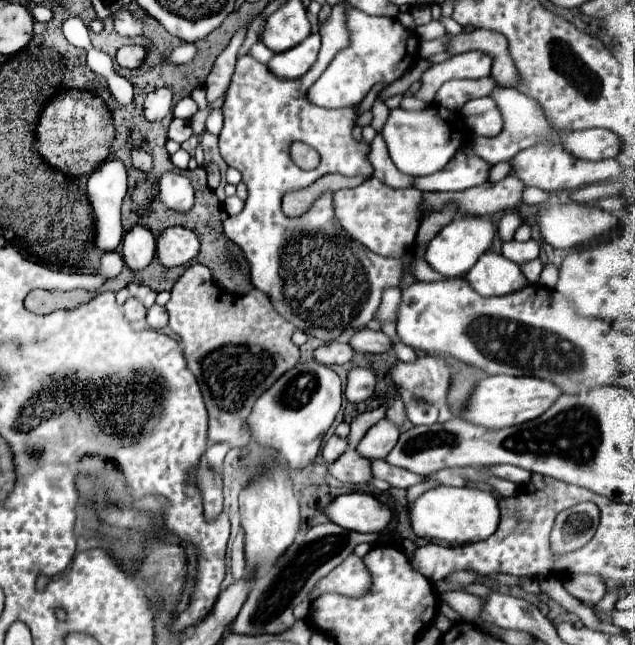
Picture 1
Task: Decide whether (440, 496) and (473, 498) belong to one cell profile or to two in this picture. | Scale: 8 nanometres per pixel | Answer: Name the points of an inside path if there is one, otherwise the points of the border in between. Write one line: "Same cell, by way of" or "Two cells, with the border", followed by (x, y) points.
Same cell, by way of (457, 503)

